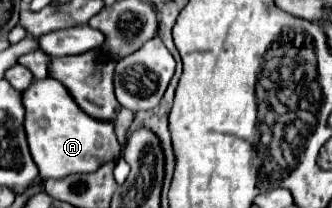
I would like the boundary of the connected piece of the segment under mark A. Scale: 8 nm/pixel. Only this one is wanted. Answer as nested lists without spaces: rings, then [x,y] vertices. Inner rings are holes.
[[[35,79],[31,83],[31,87],[21,93],[21,101],[25,107],[25,123],[23,125],[25,125],[25,133],[27,133],[29,151],[31,151],[31,157],[43,179],[49,179],[49,177],[59,179],[59,177],[65,177],[71,173],[93,173],[105,161],[119,159],[121,149],[119,149],[119,143],[115,141],[115,133],[113,133],[111,125],[85,117],[85,113],[67,97],[67,89],[63,89],[63,85],[59,85],[59,81],[55,83],[49,79]]]

